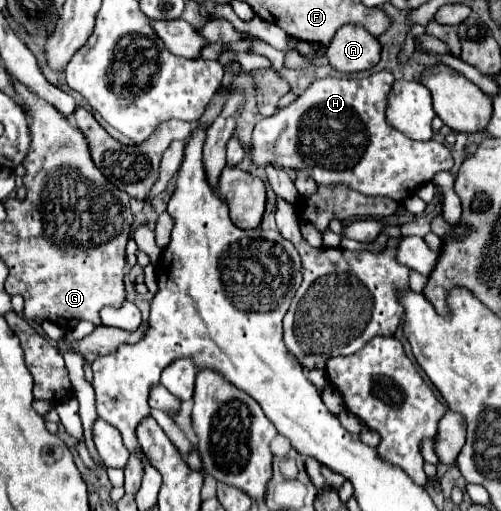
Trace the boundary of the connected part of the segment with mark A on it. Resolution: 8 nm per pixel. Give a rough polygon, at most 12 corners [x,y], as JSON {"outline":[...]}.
{"outline":[[341,27],[325,51],[331,67],[355,73],[379,63],[377,37]]}

